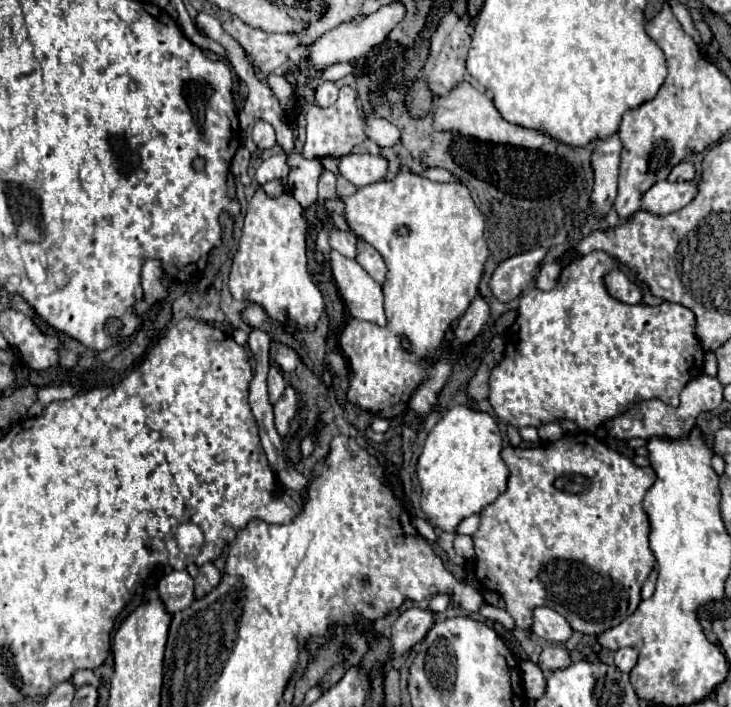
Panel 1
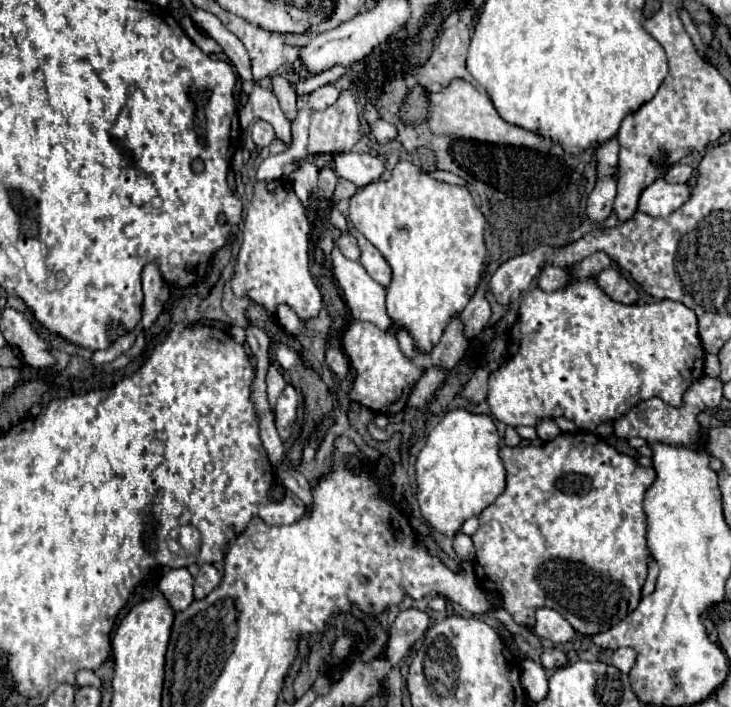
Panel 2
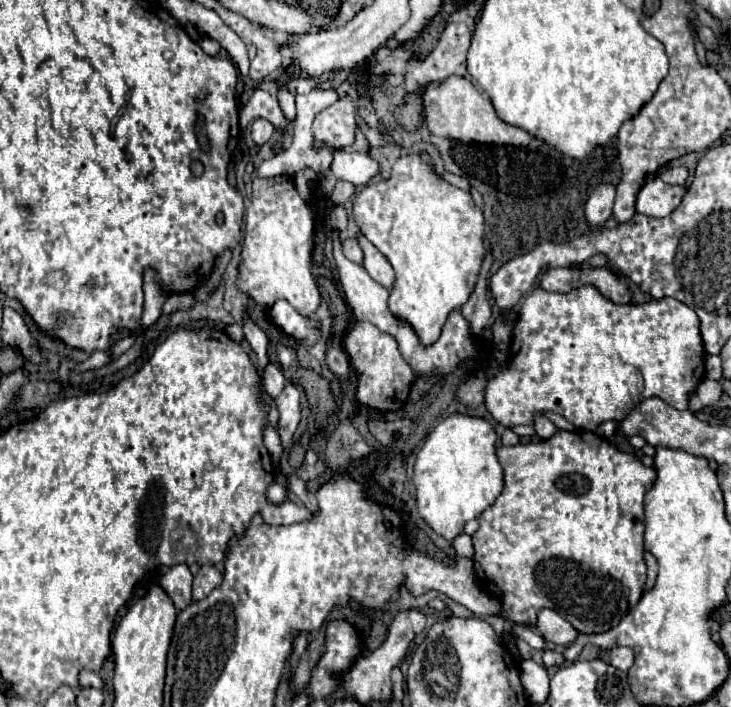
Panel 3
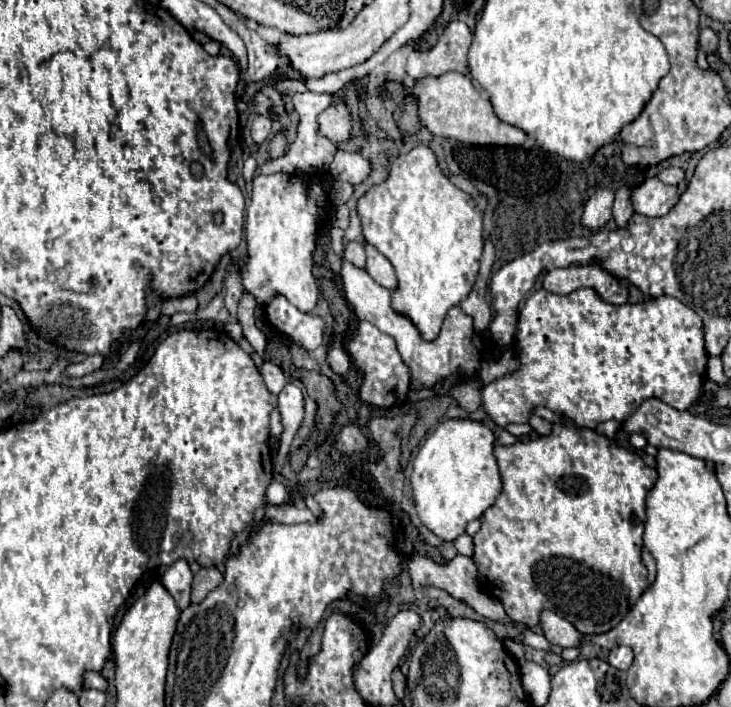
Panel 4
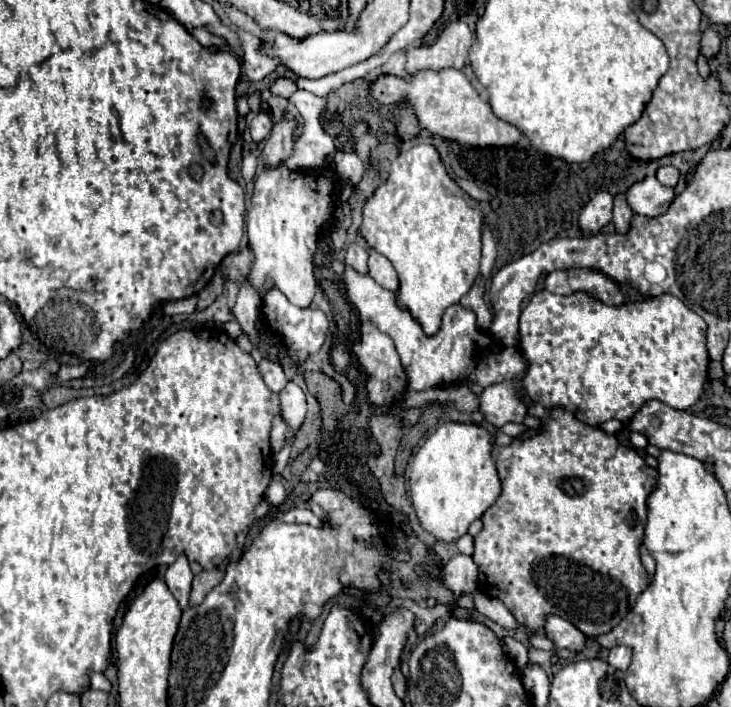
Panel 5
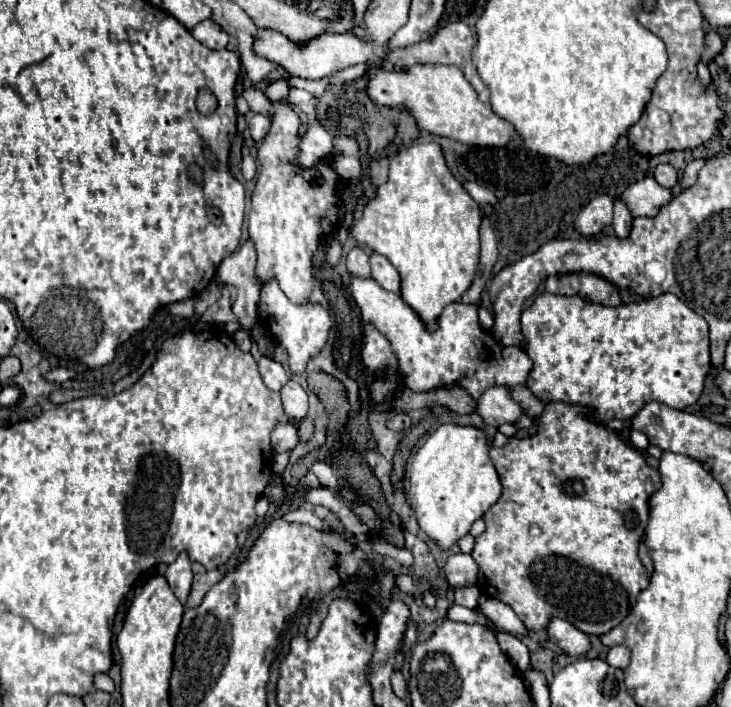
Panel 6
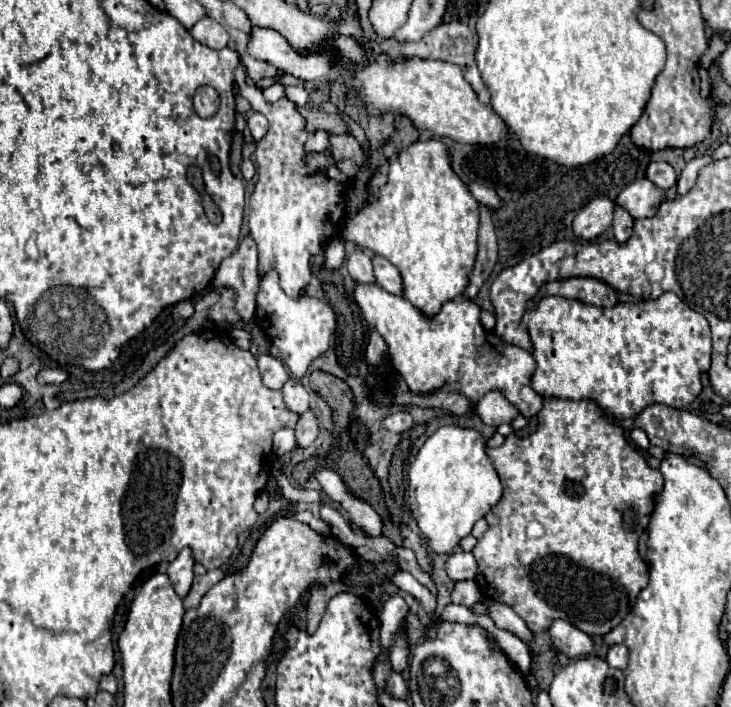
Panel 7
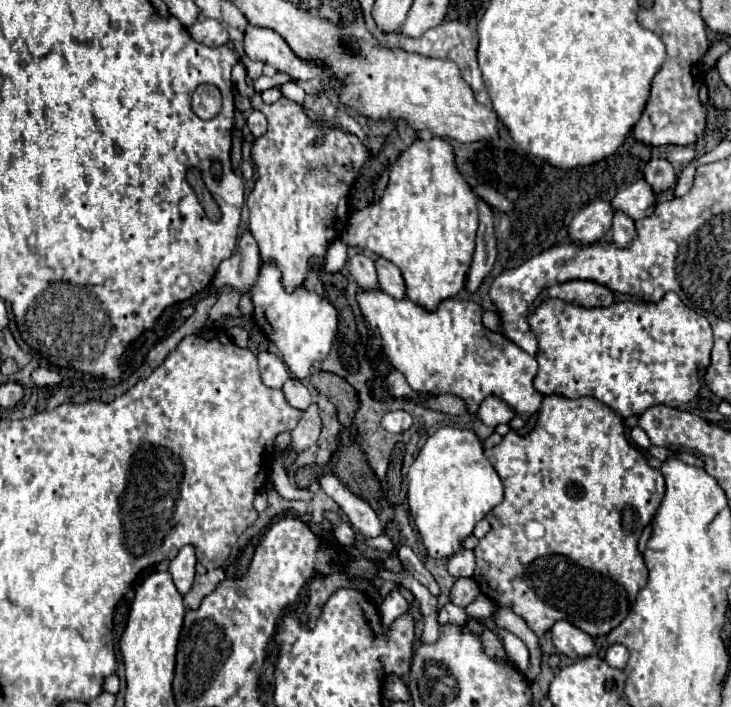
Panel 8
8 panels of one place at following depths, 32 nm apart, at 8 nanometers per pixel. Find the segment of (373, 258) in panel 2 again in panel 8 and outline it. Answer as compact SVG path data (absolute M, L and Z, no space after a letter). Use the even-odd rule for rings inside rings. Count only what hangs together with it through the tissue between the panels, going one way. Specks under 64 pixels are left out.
M378 258L376 260L376 270L378 270L378 280L380 280L380 288L390 294L396 300L406 298L406 284L402 278L402 272L398 266L394 266L392 262Z

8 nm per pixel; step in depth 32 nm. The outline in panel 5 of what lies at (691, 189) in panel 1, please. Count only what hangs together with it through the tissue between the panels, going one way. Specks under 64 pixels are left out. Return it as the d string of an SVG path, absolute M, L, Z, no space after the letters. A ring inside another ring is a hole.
M648 176L626 190L626 200L634 214L652 218L652 216L660 216L660 212L664 212L664 208L672 204L674 190L664 188L654 176Z

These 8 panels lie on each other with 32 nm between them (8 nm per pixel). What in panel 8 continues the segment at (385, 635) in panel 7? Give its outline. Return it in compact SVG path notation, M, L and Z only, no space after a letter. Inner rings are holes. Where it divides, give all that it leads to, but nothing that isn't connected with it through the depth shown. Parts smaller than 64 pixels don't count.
M394 588L380 604L380 612L382 612L382 620L386 626L392 624L392 620L396 620L400 614L404 614L406 610L410 610L408 602L404 600L404 596L400 594L398 588Z

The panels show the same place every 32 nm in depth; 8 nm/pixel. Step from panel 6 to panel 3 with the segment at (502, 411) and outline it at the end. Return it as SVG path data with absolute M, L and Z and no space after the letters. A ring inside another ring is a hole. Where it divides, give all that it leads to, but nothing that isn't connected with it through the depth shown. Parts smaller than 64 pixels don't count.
M580 286L568 294L556 294L556 292L546 292L542 288L536 288L522 304L520 308L520 316L518 322L514 326L514 336L510 342L510 352L512 352L512 362L506 370L502 370L498 376L494 376L492 380L488 380L486 392L484 392L484 404L488 408L488 412L492 414L492 418L502 424L502 426L516 426L516 424L532 424L532 418L544 410L556 412L560 416L564 416L566 420L570 420L576 428L582 430L596 430L598 424L606 422L606 420L624 420L642 400L646 398L660 398L666 404L674 406L676 410L684 410L688 408L690 396L696 390L696 386L704 380L704 342L702 342L702 334L700 334L700 318L696 316L696 312L692 308L688 308L686 304L682 304L676 298L660 298L660 300L650 300L648 304L636 306L636 304L614 304L610 300L606 300L594 286Z

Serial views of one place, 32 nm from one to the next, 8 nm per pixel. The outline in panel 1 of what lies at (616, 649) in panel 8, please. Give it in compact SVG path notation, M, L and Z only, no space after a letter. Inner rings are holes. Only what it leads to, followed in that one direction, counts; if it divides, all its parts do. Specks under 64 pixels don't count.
M620 648L616 654L614 654L614 664L616 668L620 668L622 672L630 672L634 666L636 666L636 660L638 660L638 652L634 648Z

